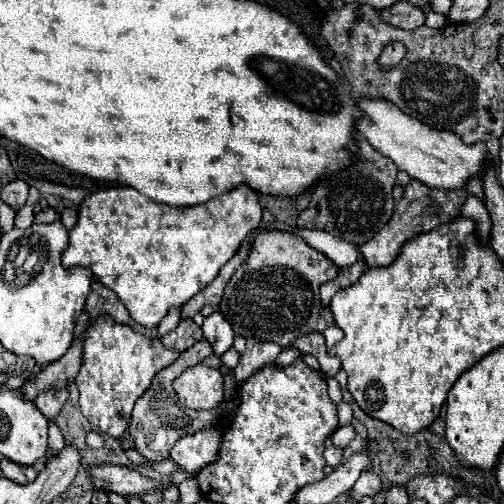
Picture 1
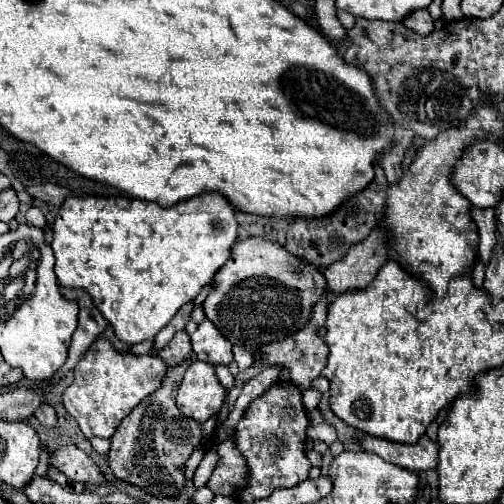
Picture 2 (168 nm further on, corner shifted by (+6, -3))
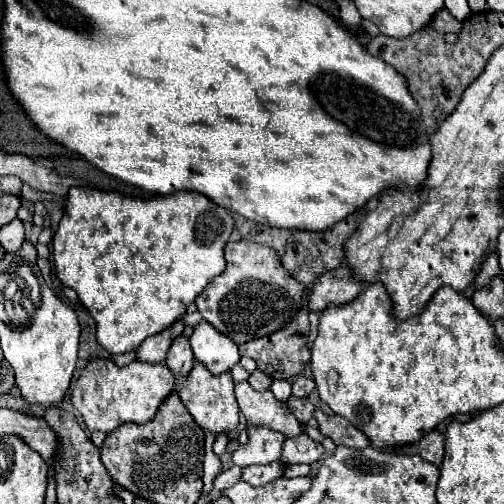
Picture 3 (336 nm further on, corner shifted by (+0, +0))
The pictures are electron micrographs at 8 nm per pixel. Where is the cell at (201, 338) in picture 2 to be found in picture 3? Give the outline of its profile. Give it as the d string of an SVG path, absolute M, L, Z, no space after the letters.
M198 322L190 336L190 346L194 352L194 358L204 364L212 374L222 374L232 370L238 360L238 346L228 340L226 336L220 336L210 324Z

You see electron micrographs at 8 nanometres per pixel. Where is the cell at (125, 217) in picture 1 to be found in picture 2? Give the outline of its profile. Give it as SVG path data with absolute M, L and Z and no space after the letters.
M202 193L168 209L124 195L68 197L54 221L54 273L62 287L80 287L92 295L94 305L110 321L120 341L140 343L152 339L182 305L192 301L214 279L216 271L230 259L236 241L236 209L222 193Z

